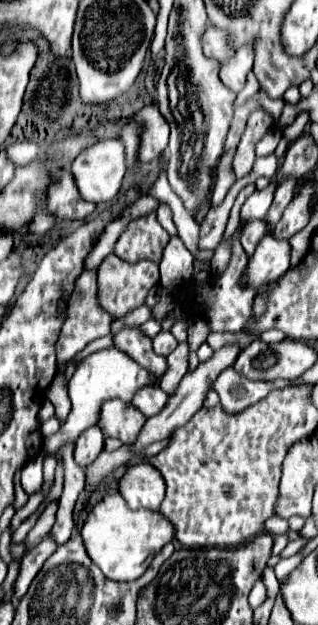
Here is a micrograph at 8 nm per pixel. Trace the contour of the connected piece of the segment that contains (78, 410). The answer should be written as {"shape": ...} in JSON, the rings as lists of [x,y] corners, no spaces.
{"shape":[[[109,347],[109,349],[101,349],[95,351],[91,355],[87,355],[75,369],[71,381],[69,381],[69,399],[73,403],[71,413],[63,425],[61,431],[57,431],[55,435],[51,435],[49,439],[45,439],[45,449],[47,451],[57,451],[57,447],[61,447],[67,441],[75,441],[85,429],[93,427],[99,423],[99,413],[101,413],[101,405],[109,399],[121,399],[125,403],[131,403],[133,395],[147,387],[147,385],[155,385],[155,377],[151,375],[151,371],[147,371],[145,367],[141,367],[139,363],[135,363],[129,355],[123,355],[123,351]]]}

